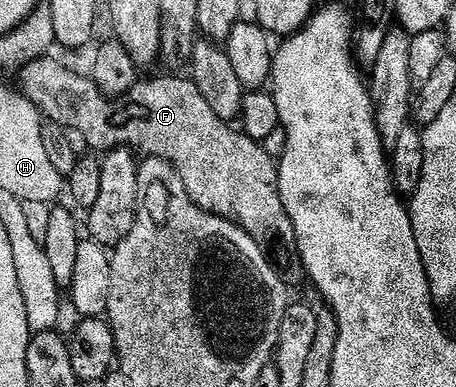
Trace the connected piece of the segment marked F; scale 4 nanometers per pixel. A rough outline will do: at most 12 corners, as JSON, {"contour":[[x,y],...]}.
{"contour":[[38,57],[19,92],[88,150],[168,161],[197,207],[290,230],[279,167],[190,76],[112,99]]}

